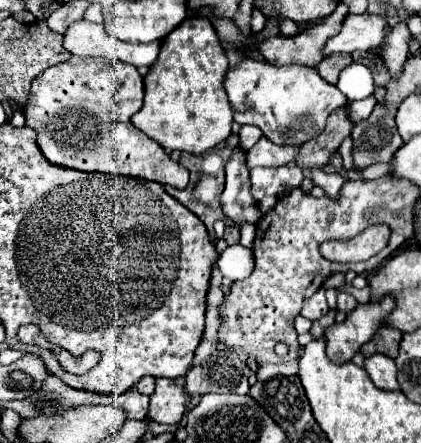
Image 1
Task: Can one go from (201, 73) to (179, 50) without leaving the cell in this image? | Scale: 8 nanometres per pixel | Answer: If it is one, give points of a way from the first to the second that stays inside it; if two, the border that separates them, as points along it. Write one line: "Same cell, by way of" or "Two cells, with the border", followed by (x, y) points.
Same cell, by way of (189, 67)

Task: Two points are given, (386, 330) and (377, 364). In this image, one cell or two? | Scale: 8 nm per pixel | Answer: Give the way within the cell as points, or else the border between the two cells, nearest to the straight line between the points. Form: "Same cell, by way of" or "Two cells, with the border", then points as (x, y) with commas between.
Two cells, with the border (366, 358), (371, 357), (372, 355), (382, 354), (391, 357), (395, 360)

